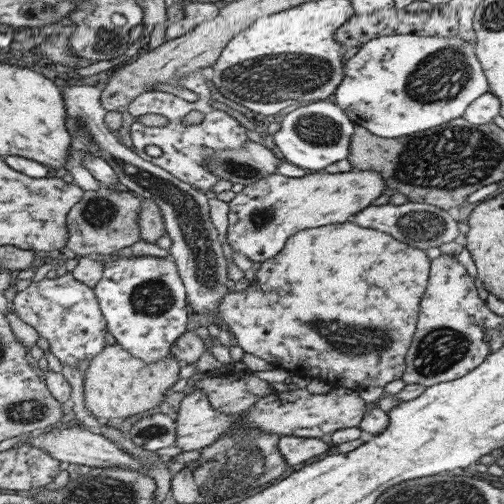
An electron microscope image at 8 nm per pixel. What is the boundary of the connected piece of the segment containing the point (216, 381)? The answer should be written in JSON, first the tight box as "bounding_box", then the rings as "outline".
{"bounding_box":[192,371,276,415],"outline":[[[197,371],[195,374],[196,380],[192,390],[203,390],[212,405],[212,408],[218,409],[224,414],[242,415],[242,412],[250,410],[261,398],[270,396],[276,393],[276,390],[270,386],[266,380],[261,380],[258,374],[249,374],[248,372],[232,372],[226,378],[217,375],[216,373],[204,374]]]}

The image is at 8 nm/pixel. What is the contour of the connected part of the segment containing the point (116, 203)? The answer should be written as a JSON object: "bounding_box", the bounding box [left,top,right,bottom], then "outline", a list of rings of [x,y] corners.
{"bounding_box":[65,185,141,257],"outline":[[[101,185],[98,190],[83,191],[82,198],[66,217],[68,240],[65,246],[81,257],[93,254],[112,256],[141,240],[137,224],[140,209],[140,198],[126,189],[111,189]]]}

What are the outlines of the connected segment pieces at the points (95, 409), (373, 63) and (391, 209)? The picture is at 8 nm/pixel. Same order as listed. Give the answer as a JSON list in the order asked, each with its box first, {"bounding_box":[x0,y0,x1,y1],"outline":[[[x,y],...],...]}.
[{"bounding_box":[83,344,179,422],"outline":[[[120,344],[106,345],[91,361],[86,378],[83,380],[83,393],[85,394],[86,408],[101,422],[115,422],[121,418],[128,418],[133,414],[146,412],[150,408],[160,404],[164,399],[164,390],[168,390],[179,380],[179,362],[171,356],[157,360],[156,364],[146,364],[144,360],[132,357]]]},{"bounding_box":[334,33,489,139],"outline":[[[398,33],[392,36],[374,37],[372,40],[366,41],[366,44],[359,48],[358,52],[347,61],[344,67],[345,75],[334,92],[334,104],[344,110],[355,125],[363,126],[375,135],[386,139],[408,136],[408,134],[414,134],[414,132],[420,132],[420,130],[428,130],[428,128],[434,128],[434,126],[440,126],[444,122],[460,118],[465,113],[465,110],[474,103],[474,100],[477,100],[489,90],[487,76],[481,67],[480,61],[477,59],[474,45],[462,40],[458,34],[456,36],[430,36],[429,34]]]},{"bounding_box":[354,202,460,251],"outline":[[[408,202],[400,206],[392,203],[370,205],[358,212],[358,216],[354,216],[354,224],[362,226],[362,228],[374,228],[374,230],[386,232],[386,234],[394,236],[396,240],[423,251],[434,248],[434,246],[439,247],[445,242],[452,242],[460,234],[457,220],[454,220],[447,210],[415,202]]]}]

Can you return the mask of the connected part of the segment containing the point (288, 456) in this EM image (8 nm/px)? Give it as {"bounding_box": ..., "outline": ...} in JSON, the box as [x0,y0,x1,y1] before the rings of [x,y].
{"bounding_box":[278,436,329,466],"outline":[[[284,436],[278,442],[278,450],[289,466],[306,462],[306,460],[326,452],[329,447],[327,439],[298,438],[298,436]]]}

